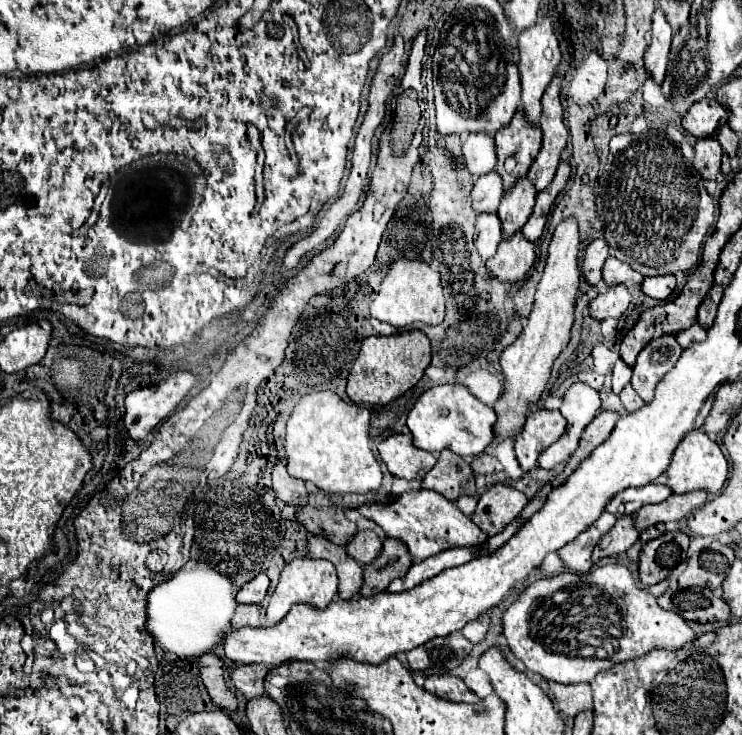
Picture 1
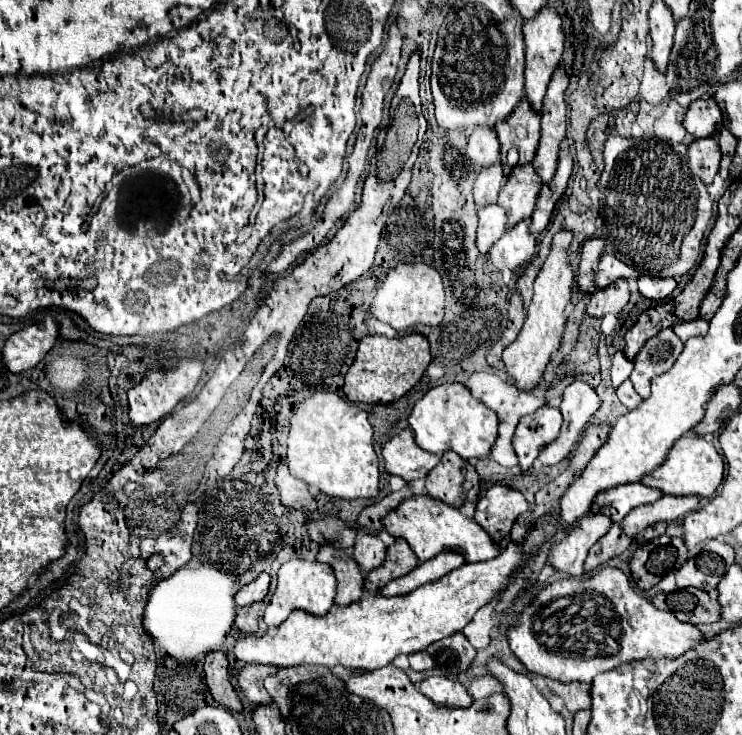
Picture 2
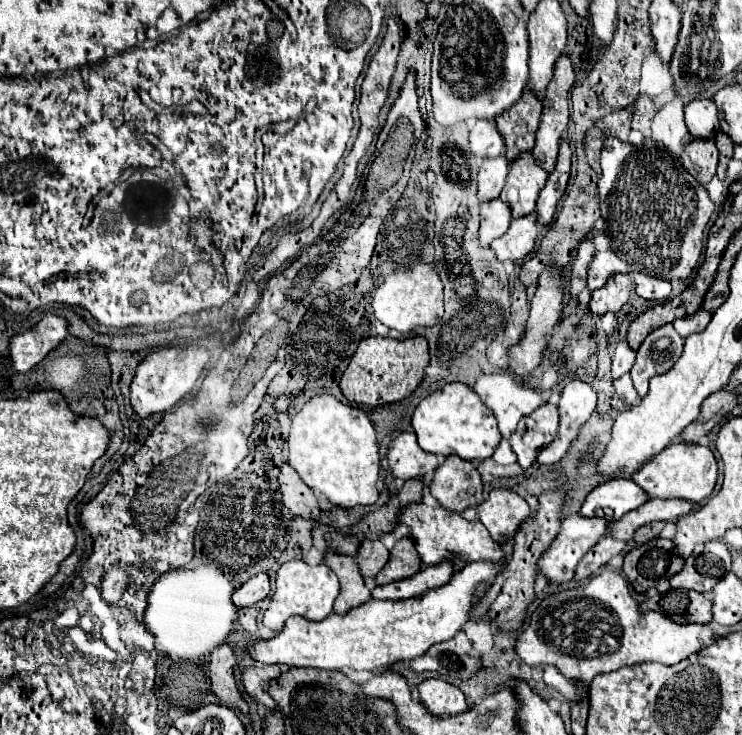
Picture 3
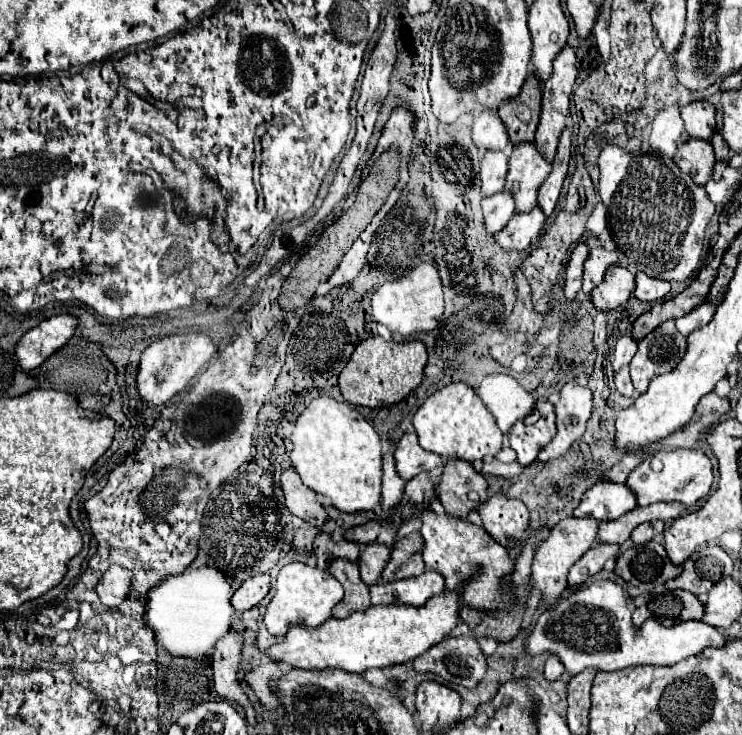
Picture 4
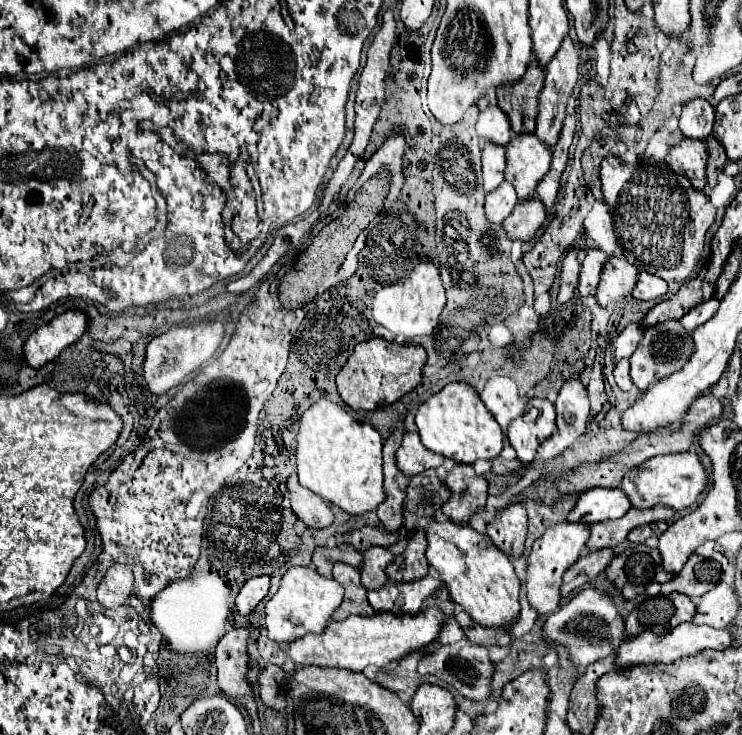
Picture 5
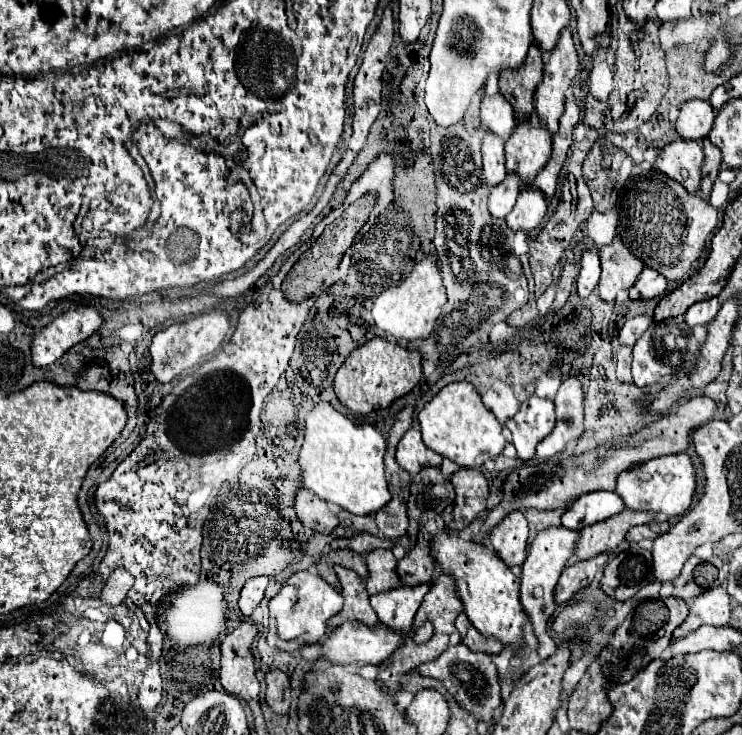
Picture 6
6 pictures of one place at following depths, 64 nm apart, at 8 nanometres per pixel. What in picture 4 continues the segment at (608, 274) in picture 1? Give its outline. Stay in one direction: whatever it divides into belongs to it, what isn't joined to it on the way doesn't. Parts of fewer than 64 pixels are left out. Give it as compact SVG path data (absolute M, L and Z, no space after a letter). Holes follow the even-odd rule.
M594 248L588 252L588 258L584 262L584 278L582 278L582 292L590 294L600 280L604 280L604 272L608 266L616 264L618 256L616 252L608 252L604 248Z

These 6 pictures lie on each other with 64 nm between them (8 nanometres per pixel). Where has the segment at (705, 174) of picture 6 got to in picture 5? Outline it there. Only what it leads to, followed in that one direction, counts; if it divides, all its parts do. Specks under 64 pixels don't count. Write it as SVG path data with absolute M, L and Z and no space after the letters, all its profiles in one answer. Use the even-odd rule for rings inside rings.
M712 136L706 138L706 148L708 148L706 184L712 188L712 186L716 186L716 178L726 164L726 156L724 156L724 148L720 148L720 144L716 144L716 140L712 140Z

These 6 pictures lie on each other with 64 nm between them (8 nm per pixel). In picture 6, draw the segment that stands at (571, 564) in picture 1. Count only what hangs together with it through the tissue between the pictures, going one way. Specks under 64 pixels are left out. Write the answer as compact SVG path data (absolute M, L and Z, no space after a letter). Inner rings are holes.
M546 528L542 530L534 544L530 546L530 552L528 552L528 558L522 566L522 576L520 576L520 602L524 606L524 612L530 616L532 620L532 628L534 628L534 636L538 640L538 656L540 660L546 660L548 656L552 656L552 652L556 652L556 642L552 640L552 634L550 634L550 618L554 616L556 612L556 604L552 600L554 596L554 588L556 588L556 582L562 574L562 570L566 568L566 564L570 562L572 558L572 552L574 552L574 546L576 546L576 540L578 540L578 532L572 532L568 528Z

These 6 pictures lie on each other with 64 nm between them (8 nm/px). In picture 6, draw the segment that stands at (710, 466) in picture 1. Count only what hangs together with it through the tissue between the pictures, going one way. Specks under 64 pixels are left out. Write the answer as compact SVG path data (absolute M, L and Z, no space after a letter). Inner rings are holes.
M670 454L652 458L644 464L638 464L630 470L624 470L616 480L616 494L622 498L624 506L630 510L644 510L664 516L680 516L692 504L696 490L696 474L688 454Z

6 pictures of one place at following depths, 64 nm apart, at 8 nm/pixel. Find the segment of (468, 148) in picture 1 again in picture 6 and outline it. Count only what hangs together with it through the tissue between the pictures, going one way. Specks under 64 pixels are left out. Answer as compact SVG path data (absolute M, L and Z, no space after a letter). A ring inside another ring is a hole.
M502 94L482 96L482 124L502 140L508 140L512 128L516 126L516 118L512 106Z

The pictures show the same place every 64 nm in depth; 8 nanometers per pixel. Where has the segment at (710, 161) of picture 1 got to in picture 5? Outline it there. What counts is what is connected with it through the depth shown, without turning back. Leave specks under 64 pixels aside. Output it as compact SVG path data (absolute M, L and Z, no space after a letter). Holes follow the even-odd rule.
M684 138L680 144L672 146L664 162L680 176L686 176L692 188L702 190L706 186L706 160L708 150L702 140Z

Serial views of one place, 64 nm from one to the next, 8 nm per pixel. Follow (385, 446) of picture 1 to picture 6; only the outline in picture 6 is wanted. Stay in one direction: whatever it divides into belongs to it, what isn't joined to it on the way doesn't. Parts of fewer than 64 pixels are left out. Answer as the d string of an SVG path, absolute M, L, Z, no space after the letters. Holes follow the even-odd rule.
M410 428L396 450L396 460L398 464L410 472L412 476L416 476L420 470L428 468L428 466L440 466L442 464L442 456L436 454L434 450L430 450L420 436L418 428Z

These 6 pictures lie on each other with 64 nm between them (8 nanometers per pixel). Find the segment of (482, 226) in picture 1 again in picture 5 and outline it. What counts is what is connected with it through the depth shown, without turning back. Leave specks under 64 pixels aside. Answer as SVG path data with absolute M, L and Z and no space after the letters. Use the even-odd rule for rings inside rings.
M502 182L496 190L486 194L486 216L494 224L502 224L506 216L510 216L512 208L516 206L518 196L510 182Z

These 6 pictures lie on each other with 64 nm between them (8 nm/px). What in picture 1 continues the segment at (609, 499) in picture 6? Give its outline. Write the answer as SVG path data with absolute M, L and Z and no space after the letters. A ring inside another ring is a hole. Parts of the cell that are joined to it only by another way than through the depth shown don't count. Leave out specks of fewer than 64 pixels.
M646 484L640 488L626 488L622 492L618 492L608 504L606 504L606 512L614 514L614 516L626 516L632 512L638 512L640 506L646 504L656 504L666 500L672 494L670 488L658 486L658 484Z

